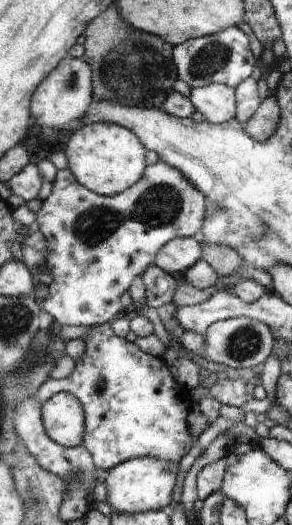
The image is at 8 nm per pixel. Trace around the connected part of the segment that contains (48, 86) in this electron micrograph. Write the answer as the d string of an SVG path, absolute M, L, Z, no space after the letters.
M67 56L60 60L58 66L46 76L43 82L40 82L34 90L32 106L30 106L30 114L34 116L37 129L46 131L52 128L54 132L60 132L68 122L72 125L76 120L84 118L84 112L92 102L90 78L93 78L93 72L90 72L90 68L86 61L74 60Z

